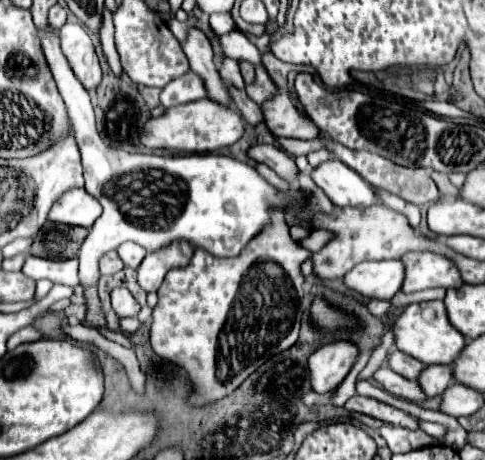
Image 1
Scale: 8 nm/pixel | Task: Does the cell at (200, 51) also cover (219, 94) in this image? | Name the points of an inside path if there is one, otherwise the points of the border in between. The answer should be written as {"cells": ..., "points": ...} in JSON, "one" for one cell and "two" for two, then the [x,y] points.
{"cells":"one","points":[[210,70]]}

